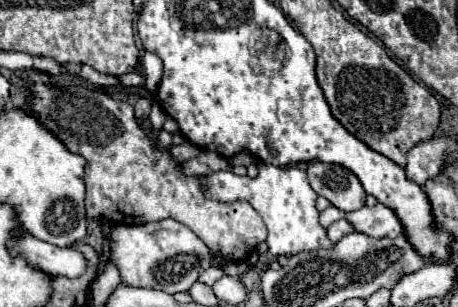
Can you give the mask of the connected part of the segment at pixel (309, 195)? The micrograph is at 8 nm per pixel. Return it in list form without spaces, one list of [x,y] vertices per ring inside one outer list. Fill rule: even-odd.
[[[259,161],[257,167],[259,167],[259,175],[255,179],[239,177],[231,169],[201,177],[203,185],[207,189],[207,195],[211,199],[225,201],[225,203],[231,203],[237,199],[249,201],[251,207],[263,217],[263,221],[269,229],[267,245],[273,255],[295,255],[299,251],[331,247],[333,243],[327,239],[325,229],[319,225],[319,211],[315,209],[317,193],[309,187],[307,173],[295,165],[275,167],[275,165],[263,163],[263,161]]]

